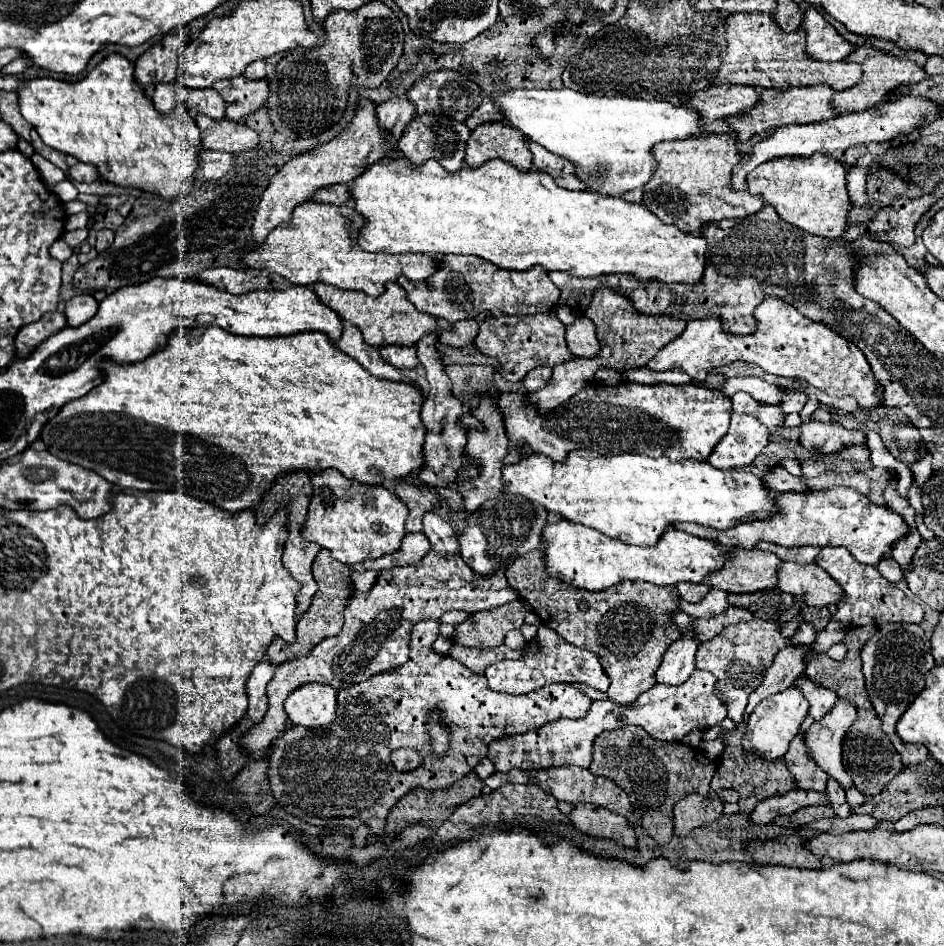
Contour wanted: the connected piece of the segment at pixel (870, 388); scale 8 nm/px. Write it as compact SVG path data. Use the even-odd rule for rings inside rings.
M766 298L754 310L754 318L758 320L758 328L750 336L730 336L730 332L722 332L722 320L718 318L690 320L684 334L666 344L666 348L650 360L648 368L654 368L656 372L678 368L696 382L702 382L712 368L740 360L758 364L770 374L804 378L828 396L854 396L864 408L878 406L878 400L874 398L876 378L866 356L856 344L838 336L822 322L806 320L806 316L794 310L794 306L778 298Z

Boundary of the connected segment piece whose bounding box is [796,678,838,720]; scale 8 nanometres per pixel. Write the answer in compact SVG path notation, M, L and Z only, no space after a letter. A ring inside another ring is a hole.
M802 678L796 682L796 686L804 692L806 700L810 702L810 710L808 710L808 716L812 716L814 720L820 720L822 716L826 716L826 712L830 712L830 708L836 704L838 696L834 690L830 688L824 688L824 686L818 686L814 684L812 680L808 678Z

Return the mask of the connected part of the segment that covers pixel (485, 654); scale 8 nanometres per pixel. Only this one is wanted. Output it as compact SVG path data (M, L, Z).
M454 644L448 652L450 658L462 662L470 672L476 672L476 674L482 674L488 666L500 662L500 660L506 660L506 658L518 658L522 656L524 648L522 650L512 650L512 648L506 648L504 644L502 646L496 646L496 648L490 648L490 650L482 650L482 648L466 648L466 646L460 646L460 644Z

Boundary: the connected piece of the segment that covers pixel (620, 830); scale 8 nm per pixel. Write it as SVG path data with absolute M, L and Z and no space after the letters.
M578 804L570 812L570 820L586 834L614 838L624 846L634 846L634 828L624 816L616 816L608 808L594 808L594 804Z

